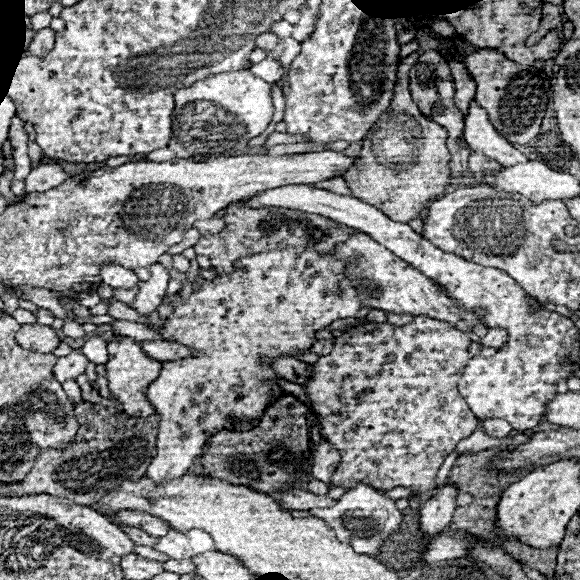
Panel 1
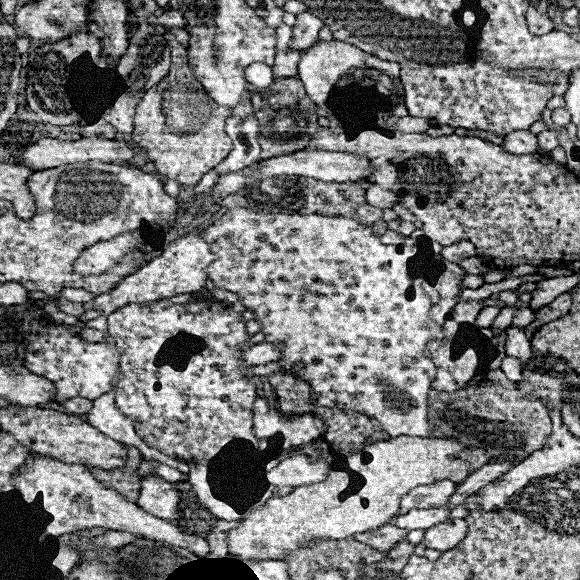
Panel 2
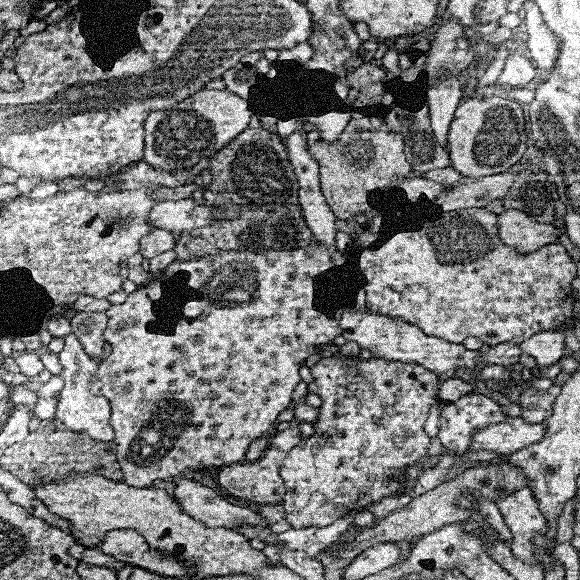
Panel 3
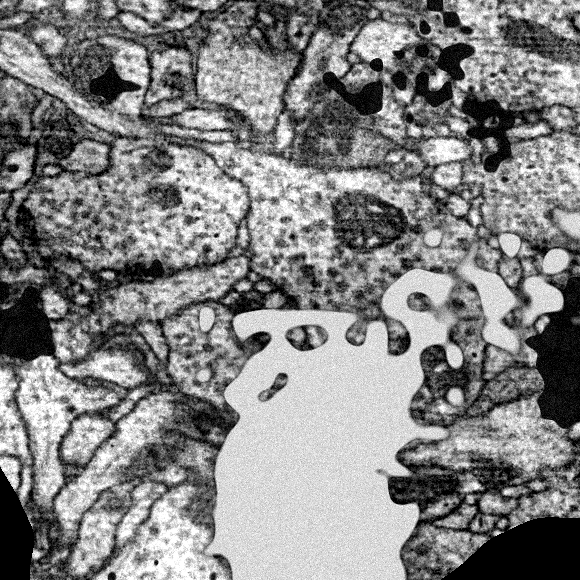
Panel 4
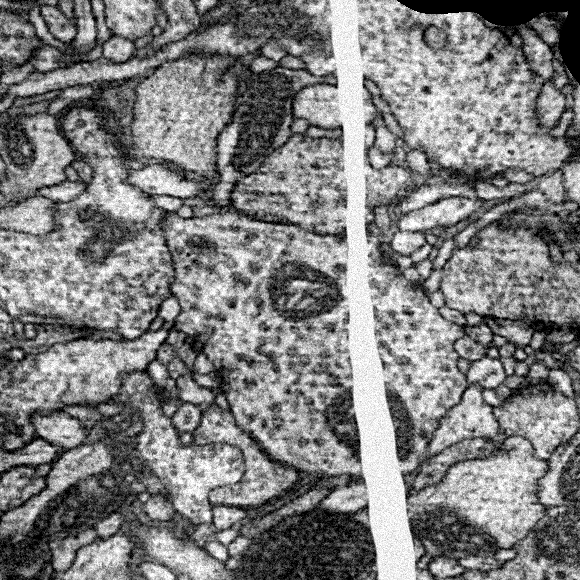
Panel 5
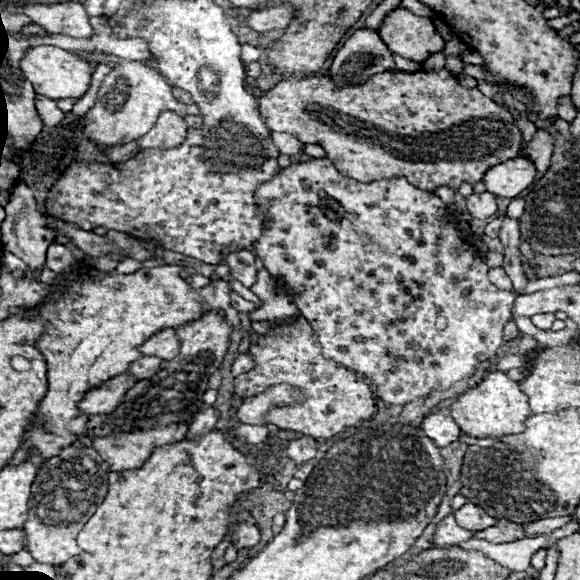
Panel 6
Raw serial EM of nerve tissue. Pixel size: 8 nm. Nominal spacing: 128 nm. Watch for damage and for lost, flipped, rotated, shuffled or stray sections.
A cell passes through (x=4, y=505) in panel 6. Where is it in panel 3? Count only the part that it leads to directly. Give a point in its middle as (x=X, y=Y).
(x=551, y=467)

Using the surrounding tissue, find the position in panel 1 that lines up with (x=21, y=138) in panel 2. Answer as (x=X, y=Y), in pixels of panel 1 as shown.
(x=558, y=159)

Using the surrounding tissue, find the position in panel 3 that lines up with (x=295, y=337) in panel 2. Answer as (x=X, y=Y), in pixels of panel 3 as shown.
(x=249, y=387)

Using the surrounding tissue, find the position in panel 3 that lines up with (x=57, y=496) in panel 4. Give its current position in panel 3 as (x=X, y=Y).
(x=540, y=562)

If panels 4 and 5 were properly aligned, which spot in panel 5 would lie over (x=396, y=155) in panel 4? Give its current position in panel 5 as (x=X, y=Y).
(x=334, y=225)

